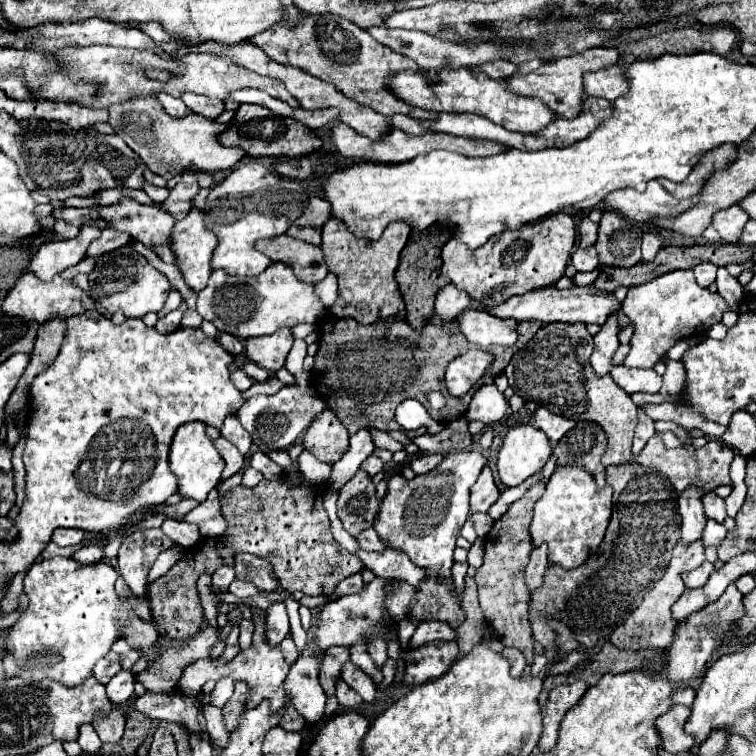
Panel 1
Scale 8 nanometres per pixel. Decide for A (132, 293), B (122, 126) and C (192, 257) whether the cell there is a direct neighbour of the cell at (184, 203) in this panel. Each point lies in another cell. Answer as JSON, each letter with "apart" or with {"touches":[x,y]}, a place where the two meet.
{"A":"apart","B":{"touches":[192,166]},"C":{"touches":[184,216]}}

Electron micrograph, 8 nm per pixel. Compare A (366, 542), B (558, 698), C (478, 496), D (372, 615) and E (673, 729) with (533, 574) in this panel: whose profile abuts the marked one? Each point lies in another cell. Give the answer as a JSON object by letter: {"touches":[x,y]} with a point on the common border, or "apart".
{"A":"apart","B":"apart","C":"apart","D":"apart","E":"apart"}

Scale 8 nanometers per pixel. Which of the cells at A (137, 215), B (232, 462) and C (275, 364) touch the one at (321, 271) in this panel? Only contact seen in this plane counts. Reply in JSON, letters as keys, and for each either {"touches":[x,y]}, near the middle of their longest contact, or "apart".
{"A":"apart","B":"apart","C":"apart"}

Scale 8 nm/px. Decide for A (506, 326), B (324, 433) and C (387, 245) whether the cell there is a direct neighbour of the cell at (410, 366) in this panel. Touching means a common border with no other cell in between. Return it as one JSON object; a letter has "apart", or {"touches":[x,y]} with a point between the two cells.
{"A":{"touches":[465,337]},"B":{"touches":[339,419]},"C":{"touches":[363,323]}}

